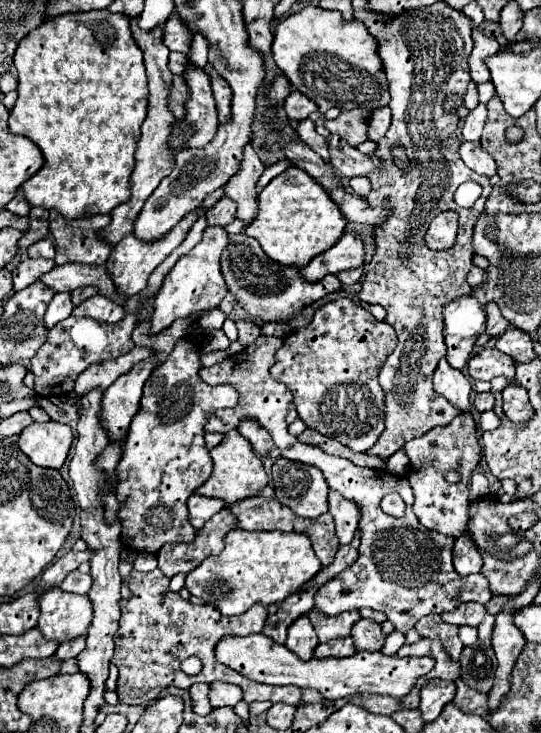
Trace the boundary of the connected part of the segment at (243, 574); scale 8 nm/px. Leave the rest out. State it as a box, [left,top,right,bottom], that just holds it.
[185,529,321,615]

